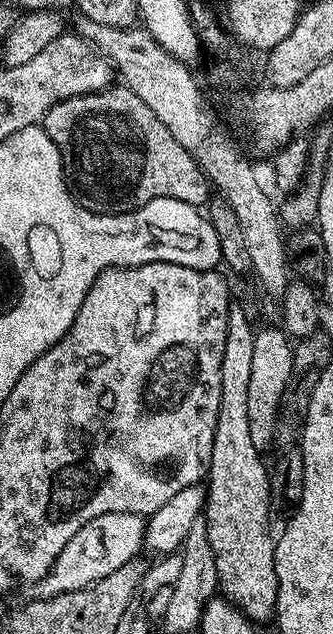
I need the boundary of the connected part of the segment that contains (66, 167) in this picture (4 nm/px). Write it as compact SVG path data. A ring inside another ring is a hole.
M112 84L105 90L61 100L61 104L53 104L53 108L45 112L41 125L49 140L57 144L57 152L61 152L63 176L72 194L81 205L93 212L124 214L149 204L149 200L154 198L172 198L200 208L208 205L209 183L201 167L195 163L194 156L173 140L173 132L157 120L157 112L153 112L153 108L149 108L137 92L125 85Z

